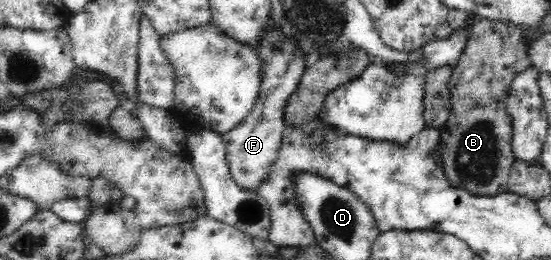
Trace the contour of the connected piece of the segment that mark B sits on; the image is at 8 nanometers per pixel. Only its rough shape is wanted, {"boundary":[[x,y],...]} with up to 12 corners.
{"boundary":[[473,22],[439,132],[452,187],[507,192],[519,27]]}

